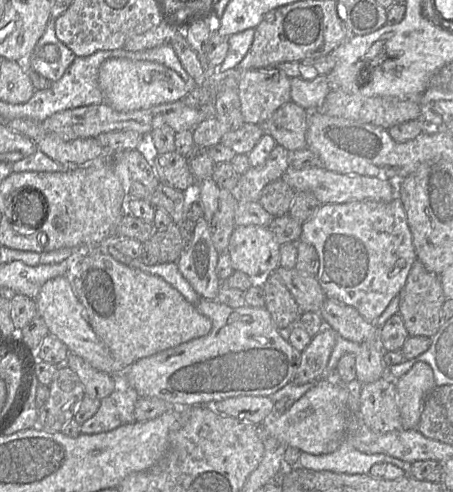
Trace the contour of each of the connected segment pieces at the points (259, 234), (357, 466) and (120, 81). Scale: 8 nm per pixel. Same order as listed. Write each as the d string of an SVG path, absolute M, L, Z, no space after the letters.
M237 226L225 252L229 254L235 271L260 281L279 267L280 246L267 227Z
M344 440L334 452L329 454L312 455L301 452L298 466L314 471L369 474L371 467L376 463L391 463L404 469L406 472L411 464L383 453L362 453Z
M109 58L99 67L98 82L105 103L118 111L134 111L182 100L191 90L174 70L150 61Z

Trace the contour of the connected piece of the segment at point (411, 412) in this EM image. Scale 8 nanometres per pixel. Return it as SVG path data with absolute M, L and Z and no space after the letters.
M417 362L396 380L402 428L417 429L426 396L435 386L433 370L425 362Z

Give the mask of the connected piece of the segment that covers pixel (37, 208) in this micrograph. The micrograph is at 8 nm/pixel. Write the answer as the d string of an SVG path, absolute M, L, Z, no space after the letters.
M26 186L11 194L9 220L15 231L32 234L45 219L44 195L39 190Z

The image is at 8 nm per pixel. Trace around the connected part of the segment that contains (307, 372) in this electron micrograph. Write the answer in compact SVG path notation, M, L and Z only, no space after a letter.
M325 325L301 353L301 363L290 382L296 385L303 385L318 379L325 379L323 375L337 336L338 334L332 328Z

